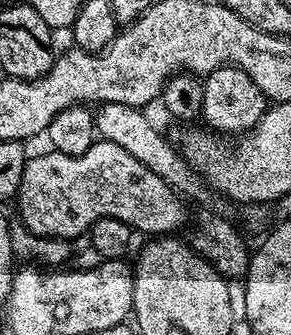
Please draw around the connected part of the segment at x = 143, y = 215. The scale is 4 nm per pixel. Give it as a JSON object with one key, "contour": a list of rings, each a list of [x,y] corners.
{"contour":[[[96,140],[80,157],[46,152],[28,156],[17,194],[17,217],[30,233],[76,239],[101,219],[121,219],[136,234],[175,235],[187,221],[184,198],[117,143]]]}

